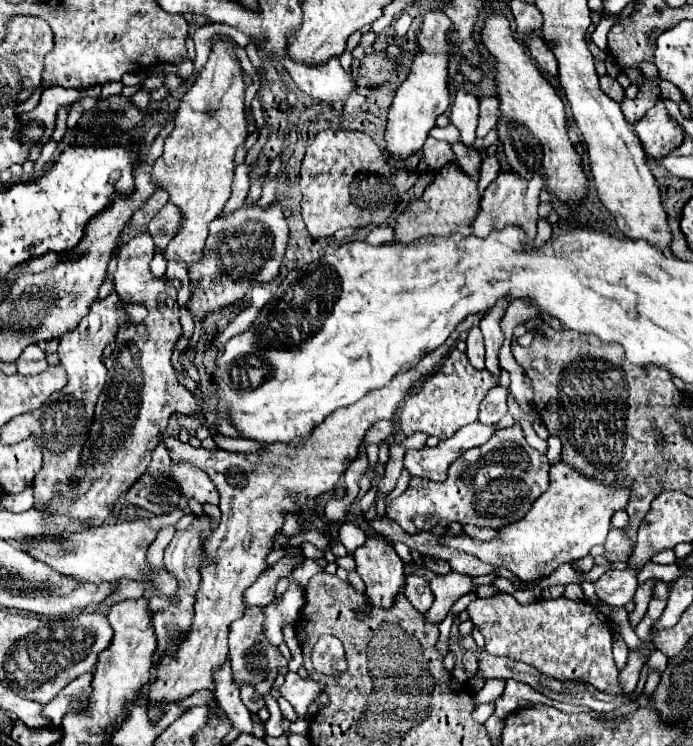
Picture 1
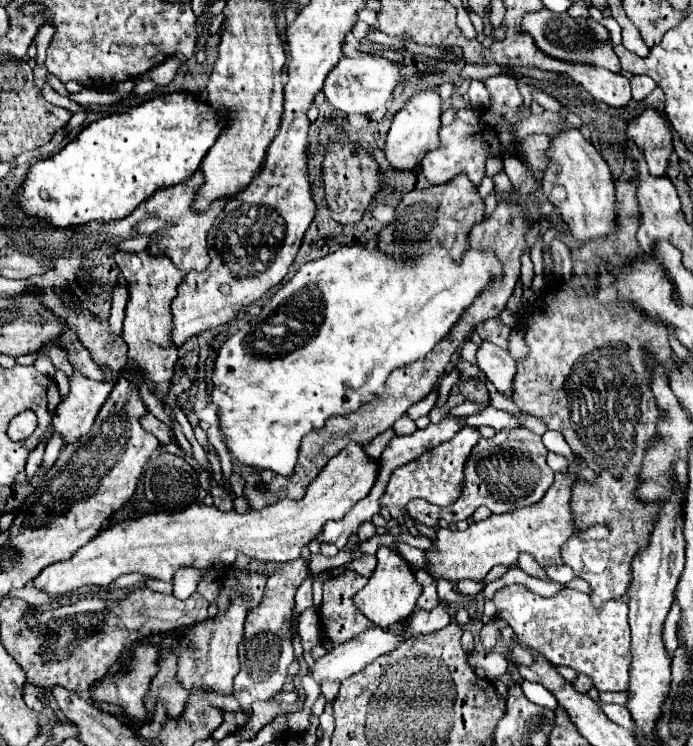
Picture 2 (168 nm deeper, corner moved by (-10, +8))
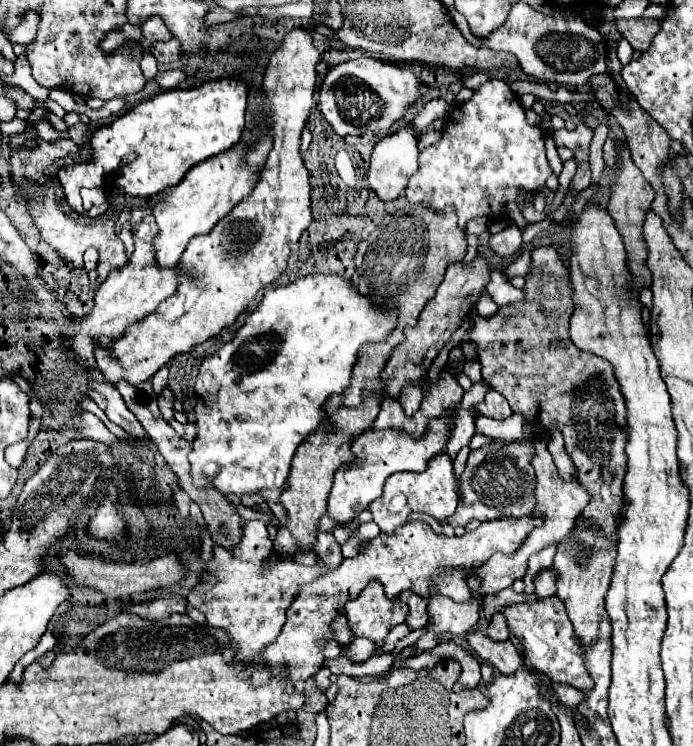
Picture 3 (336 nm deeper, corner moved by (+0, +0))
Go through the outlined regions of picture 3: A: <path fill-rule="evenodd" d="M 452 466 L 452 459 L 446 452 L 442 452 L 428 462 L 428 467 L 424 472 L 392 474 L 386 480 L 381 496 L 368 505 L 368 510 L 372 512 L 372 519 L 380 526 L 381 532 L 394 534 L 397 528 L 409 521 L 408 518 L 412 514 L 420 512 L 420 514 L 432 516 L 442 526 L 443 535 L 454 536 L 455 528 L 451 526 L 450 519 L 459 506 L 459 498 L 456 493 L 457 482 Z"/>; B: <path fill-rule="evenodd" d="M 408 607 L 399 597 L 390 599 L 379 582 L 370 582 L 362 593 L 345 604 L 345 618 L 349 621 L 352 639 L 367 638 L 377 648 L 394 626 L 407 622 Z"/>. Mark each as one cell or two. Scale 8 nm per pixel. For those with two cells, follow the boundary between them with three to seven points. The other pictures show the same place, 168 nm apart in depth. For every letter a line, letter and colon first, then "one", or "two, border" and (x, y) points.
A: one
B: one

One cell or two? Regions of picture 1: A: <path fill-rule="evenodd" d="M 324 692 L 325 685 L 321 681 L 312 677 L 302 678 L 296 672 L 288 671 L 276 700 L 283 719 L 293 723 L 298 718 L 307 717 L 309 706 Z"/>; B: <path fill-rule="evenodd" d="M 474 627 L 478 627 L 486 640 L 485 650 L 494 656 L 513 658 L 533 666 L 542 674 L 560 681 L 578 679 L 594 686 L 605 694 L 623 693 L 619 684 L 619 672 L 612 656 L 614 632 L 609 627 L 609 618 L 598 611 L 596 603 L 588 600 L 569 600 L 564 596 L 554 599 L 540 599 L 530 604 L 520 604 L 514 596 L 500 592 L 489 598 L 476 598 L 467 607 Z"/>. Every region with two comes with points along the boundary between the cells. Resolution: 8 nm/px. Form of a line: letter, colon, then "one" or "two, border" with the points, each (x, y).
A: two, border (278, 695), (281, 695), (291, 705), (298, 717)
B: one

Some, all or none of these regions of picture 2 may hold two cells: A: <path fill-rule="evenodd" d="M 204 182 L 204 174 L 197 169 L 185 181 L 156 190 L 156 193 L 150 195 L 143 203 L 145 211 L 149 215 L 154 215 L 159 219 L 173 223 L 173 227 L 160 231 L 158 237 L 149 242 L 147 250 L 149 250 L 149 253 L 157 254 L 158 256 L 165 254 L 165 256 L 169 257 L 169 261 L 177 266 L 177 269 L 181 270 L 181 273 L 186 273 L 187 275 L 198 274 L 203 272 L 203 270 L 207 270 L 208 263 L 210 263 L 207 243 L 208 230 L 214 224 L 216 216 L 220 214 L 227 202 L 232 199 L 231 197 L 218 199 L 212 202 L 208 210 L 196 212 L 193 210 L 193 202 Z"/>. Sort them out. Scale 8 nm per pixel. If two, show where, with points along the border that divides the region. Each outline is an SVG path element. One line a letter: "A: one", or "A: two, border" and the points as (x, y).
A: one

